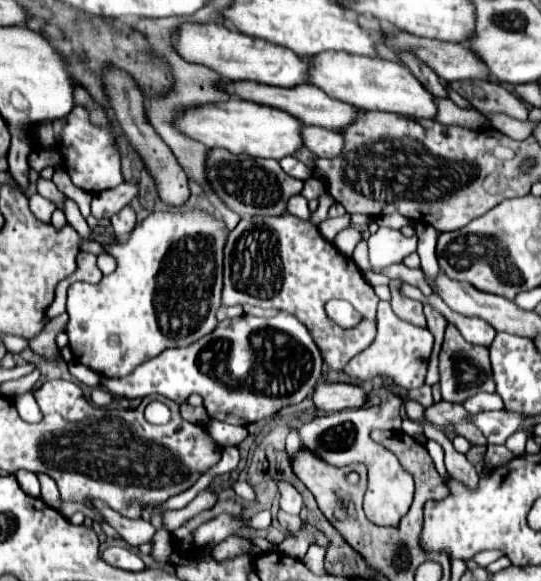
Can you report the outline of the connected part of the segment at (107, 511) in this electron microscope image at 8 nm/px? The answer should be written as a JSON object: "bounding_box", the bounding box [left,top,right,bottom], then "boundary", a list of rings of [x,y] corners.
{"bounding_box":[97,504,153,546],"boundary":[[[97,504],[97,510],[105,516],[105,520],[109,522],[109,526],[113,526],[117,530],[117,534],[129,544],[129,546],[141,546],[145,542],[149,542],[153,538],[153,524],[149,520],[137,518],[125,518],[117,512],[113,512],[111,508],[107,508],[105,504]]]}

